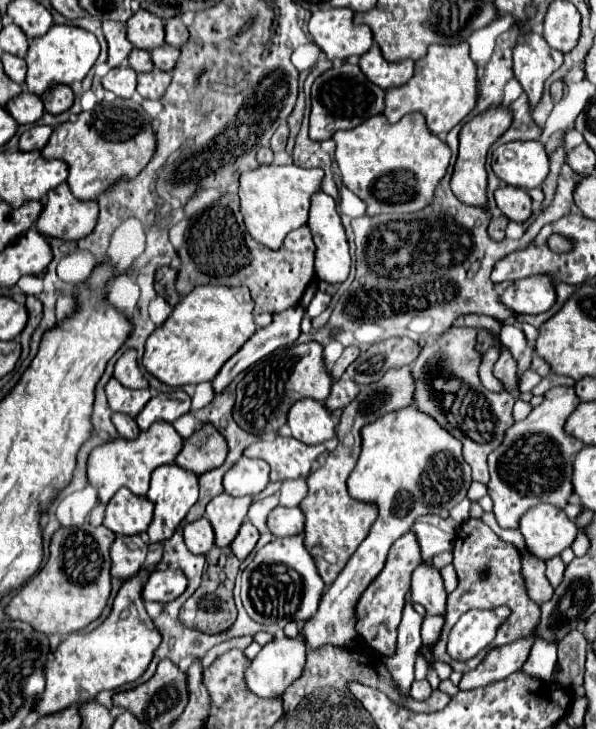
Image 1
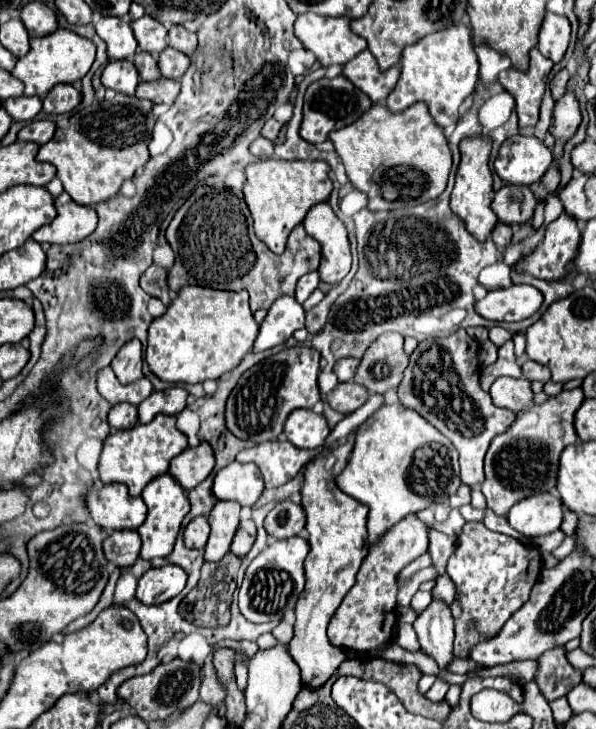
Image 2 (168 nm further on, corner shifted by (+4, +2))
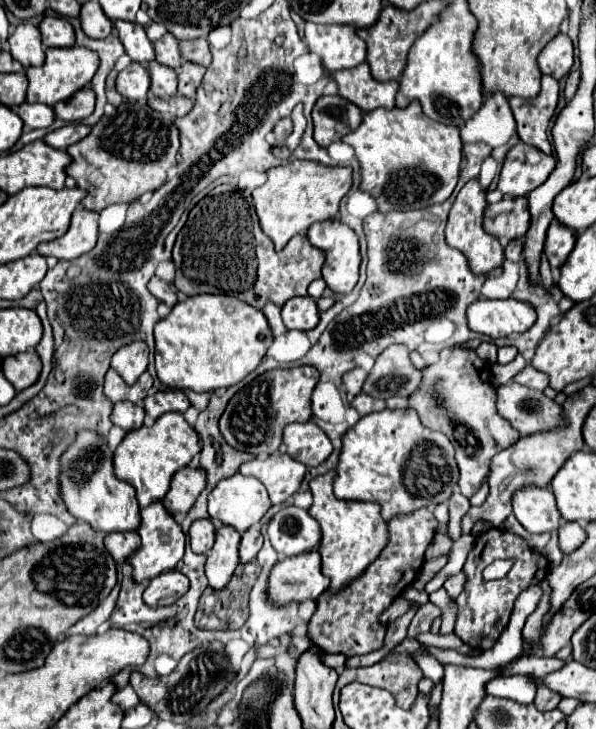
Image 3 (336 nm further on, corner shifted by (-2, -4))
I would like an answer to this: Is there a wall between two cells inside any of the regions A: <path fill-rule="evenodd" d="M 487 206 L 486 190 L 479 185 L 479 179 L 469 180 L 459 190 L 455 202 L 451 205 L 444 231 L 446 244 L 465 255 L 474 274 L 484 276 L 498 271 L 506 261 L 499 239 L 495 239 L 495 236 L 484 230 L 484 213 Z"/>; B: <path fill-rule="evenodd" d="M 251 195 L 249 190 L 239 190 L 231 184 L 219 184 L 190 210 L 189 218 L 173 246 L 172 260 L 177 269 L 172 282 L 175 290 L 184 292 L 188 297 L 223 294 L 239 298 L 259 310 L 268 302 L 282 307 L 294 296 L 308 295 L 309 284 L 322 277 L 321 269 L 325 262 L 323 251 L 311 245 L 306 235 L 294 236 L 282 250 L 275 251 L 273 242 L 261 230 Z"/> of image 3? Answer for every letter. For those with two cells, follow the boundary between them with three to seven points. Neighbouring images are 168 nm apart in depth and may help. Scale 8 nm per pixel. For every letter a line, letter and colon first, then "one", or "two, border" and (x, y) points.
A: one
B: one

